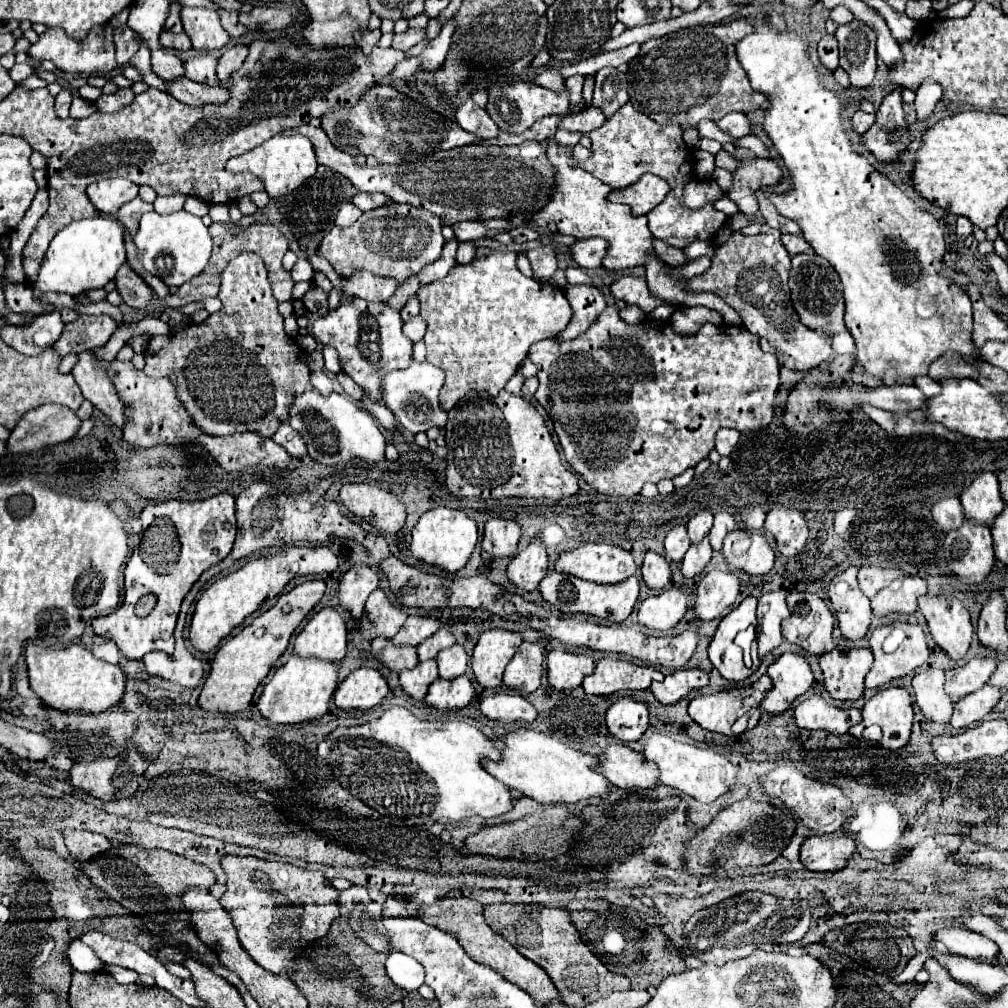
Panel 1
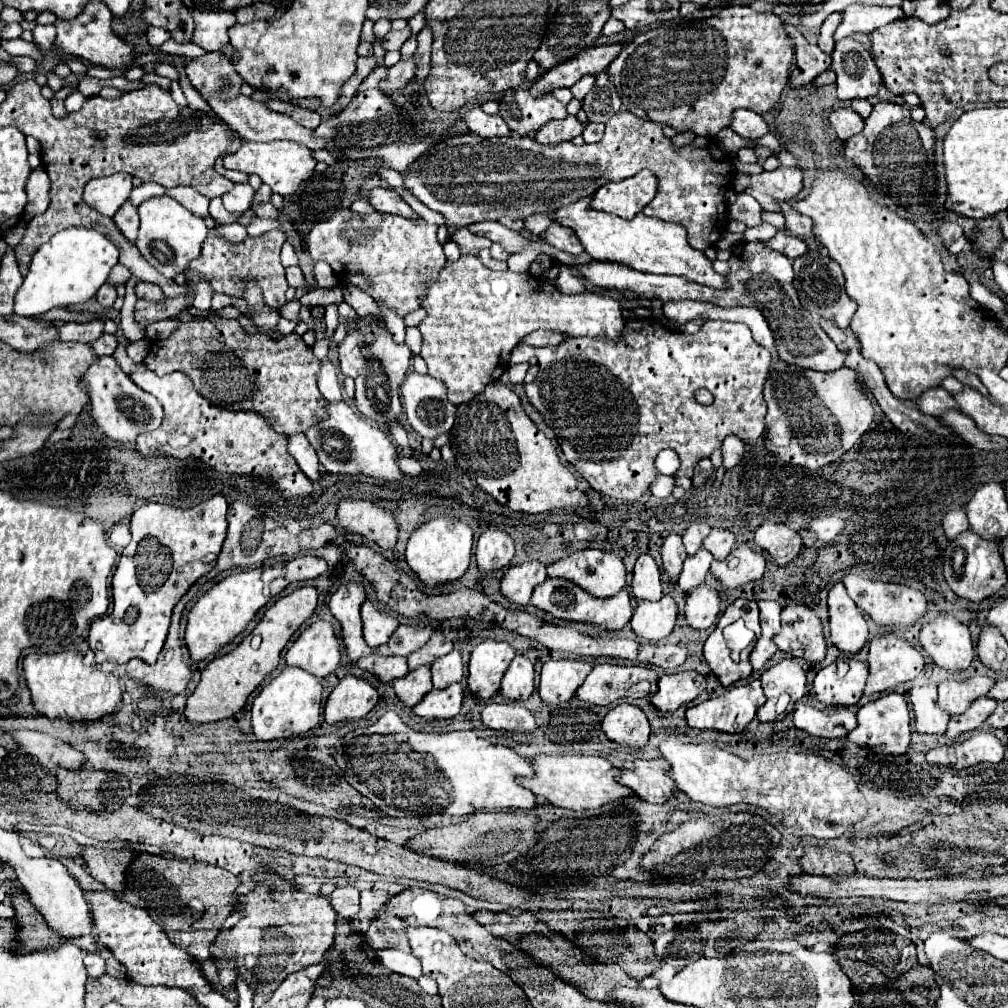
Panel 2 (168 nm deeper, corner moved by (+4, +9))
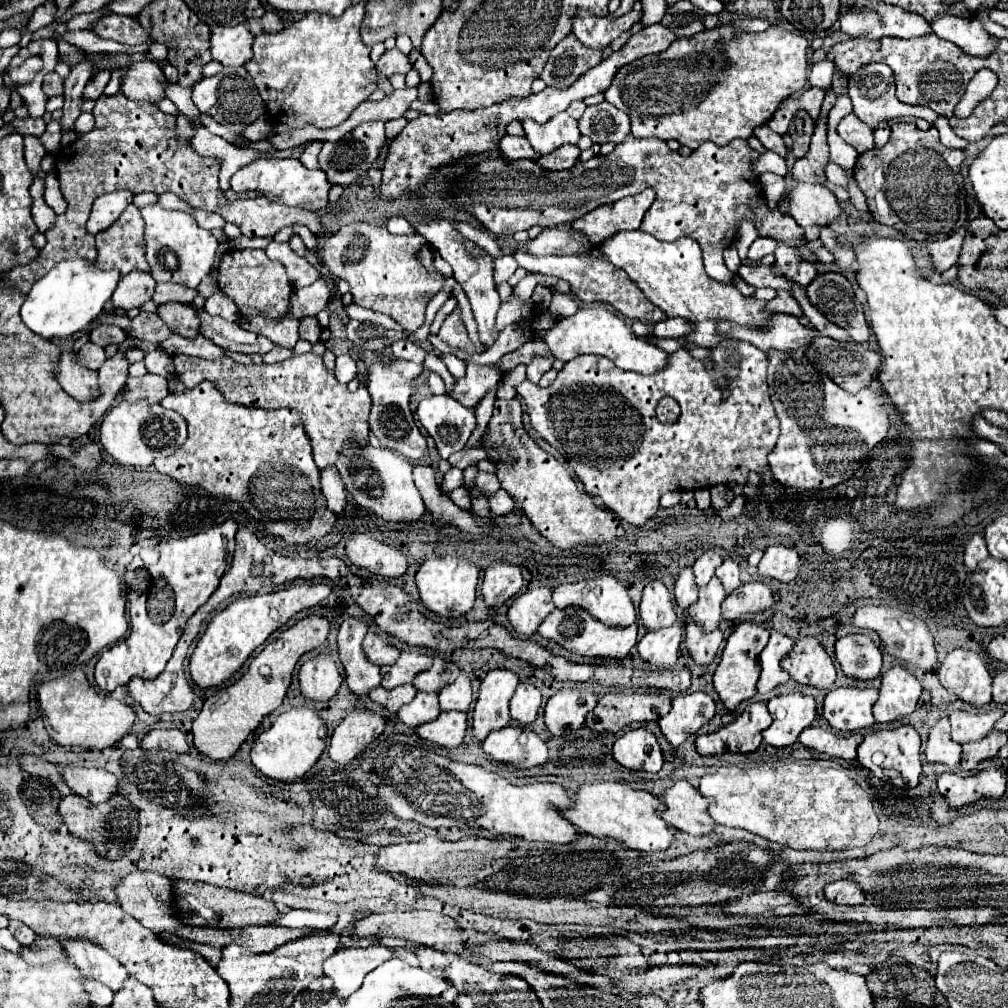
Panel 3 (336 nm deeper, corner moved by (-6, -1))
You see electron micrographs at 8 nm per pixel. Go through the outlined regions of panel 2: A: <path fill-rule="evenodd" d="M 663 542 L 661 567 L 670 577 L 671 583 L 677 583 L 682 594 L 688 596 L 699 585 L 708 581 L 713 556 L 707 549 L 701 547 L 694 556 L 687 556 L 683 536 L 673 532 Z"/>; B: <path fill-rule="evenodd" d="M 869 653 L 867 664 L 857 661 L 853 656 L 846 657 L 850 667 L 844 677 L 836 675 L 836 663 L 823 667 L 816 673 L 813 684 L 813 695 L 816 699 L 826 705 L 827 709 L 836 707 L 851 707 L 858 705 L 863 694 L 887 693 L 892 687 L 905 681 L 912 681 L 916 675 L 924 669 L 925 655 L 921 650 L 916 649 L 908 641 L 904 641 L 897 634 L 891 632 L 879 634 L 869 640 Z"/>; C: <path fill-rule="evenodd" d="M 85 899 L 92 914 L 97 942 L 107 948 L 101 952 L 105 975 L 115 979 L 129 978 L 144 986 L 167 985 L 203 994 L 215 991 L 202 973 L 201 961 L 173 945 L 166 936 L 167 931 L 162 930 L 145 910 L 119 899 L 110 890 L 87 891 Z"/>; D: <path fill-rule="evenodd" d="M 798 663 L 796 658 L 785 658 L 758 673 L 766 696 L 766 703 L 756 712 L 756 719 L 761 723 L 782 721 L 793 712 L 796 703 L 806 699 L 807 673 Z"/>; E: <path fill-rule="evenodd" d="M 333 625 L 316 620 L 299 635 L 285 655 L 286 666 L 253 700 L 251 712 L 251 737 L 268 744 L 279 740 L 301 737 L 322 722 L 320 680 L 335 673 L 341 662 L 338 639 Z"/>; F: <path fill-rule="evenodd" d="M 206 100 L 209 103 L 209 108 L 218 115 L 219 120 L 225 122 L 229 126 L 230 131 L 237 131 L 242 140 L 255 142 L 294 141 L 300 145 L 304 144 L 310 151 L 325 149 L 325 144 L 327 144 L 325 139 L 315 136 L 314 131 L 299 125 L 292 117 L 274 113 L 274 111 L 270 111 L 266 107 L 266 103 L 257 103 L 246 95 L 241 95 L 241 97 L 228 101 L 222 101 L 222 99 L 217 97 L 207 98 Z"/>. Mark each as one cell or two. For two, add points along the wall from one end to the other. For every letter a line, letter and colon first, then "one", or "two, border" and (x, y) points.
A: two, border (687, 556), (683, 561), (677, 582)
B: two, border (867, 664), (868, 673), (862, 689), (863, 693)
C: two, border (107, 950), (124, 966), (127, 977)
D: one
E: two, border (286, 666), (291, 665), (303, 668), (319, 680)
F: one

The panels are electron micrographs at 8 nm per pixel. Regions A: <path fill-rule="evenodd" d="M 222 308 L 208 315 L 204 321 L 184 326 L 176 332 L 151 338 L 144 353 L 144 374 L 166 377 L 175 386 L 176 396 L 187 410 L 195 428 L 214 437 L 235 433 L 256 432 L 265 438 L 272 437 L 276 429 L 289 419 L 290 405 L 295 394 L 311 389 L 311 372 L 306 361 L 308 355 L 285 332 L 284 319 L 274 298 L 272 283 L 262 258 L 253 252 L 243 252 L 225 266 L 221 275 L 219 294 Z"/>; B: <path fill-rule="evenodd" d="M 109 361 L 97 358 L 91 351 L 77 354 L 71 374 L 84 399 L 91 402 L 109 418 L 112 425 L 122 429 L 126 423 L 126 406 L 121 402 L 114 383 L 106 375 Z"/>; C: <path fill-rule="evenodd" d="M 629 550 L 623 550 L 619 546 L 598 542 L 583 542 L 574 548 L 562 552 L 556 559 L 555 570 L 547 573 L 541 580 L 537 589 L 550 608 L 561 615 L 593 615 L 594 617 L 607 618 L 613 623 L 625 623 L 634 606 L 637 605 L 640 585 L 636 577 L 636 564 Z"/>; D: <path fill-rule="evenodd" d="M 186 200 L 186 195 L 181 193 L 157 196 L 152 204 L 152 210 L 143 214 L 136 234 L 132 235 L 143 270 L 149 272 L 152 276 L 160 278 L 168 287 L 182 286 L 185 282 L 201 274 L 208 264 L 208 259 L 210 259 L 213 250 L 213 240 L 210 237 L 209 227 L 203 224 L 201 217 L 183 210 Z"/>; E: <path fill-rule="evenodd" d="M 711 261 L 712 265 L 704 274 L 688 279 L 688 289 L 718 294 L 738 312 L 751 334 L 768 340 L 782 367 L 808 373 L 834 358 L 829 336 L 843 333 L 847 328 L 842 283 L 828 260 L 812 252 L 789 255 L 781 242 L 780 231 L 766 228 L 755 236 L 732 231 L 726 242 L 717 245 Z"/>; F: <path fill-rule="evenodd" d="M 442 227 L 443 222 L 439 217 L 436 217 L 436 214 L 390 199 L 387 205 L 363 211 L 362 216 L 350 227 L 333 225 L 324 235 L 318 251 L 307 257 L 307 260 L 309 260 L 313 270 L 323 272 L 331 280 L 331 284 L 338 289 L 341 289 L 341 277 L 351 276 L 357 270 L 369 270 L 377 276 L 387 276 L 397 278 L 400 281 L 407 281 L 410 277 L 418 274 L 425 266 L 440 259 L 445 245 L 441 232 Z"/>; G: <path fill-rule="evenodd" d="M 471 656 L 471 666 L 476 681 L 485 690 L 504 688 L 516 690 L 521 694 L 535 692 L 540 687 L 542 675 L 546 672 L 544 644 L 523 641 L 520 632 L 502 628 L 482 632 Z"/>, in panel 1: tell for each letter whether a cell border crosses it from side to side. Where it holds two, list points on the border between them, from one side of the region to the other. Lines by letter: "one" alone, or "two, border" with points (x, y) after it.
A: one
B: one
C: two, border (555, 570), (601, 584), (615, 584), (633, 575)
D: two, border (182, 209), (167, 214), (161, 214), (152, 210)
E: two, border (791, 255), (787, 279), (791, 306), (796, 316), (805, 325), (829, 335)
F: two, border (317, 252), (330, 264), (341, 276)
G: two, border (522, 640), (502, 672), (503, 685)

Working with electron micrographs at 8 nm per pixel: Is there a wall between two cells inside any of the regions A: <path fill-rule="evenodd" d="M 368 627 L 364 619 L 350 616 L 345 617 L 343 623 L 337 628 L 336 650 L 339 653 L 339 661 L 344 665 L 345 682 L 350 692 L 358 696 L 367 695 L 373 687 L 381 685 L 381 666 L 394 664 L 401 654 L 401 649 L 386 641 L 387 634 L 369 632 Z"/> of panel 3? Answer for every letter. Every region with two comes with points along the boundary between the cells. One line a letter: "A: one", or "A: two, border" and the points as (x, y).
A: two, border (368, 631), (362, 641), (363, 651), (370, 660), (380, 666)

